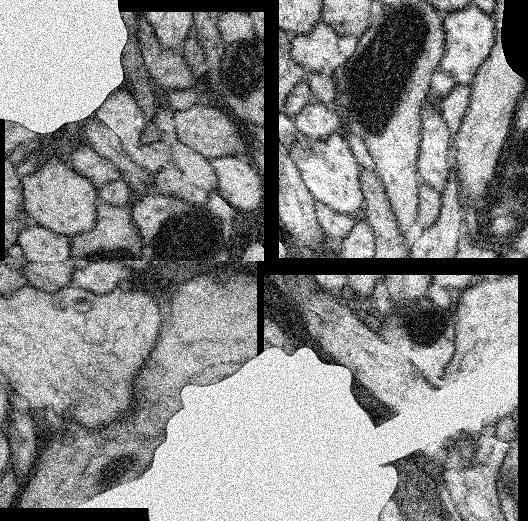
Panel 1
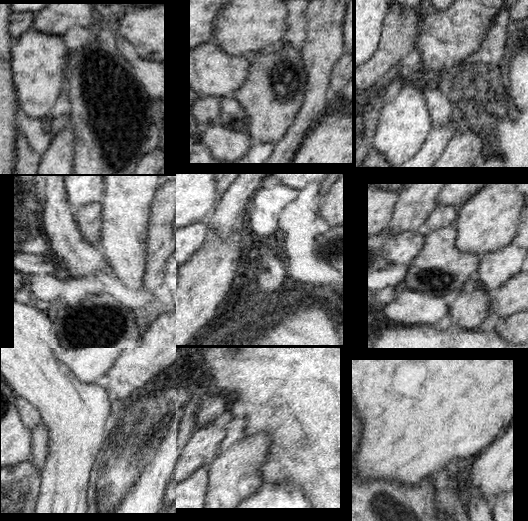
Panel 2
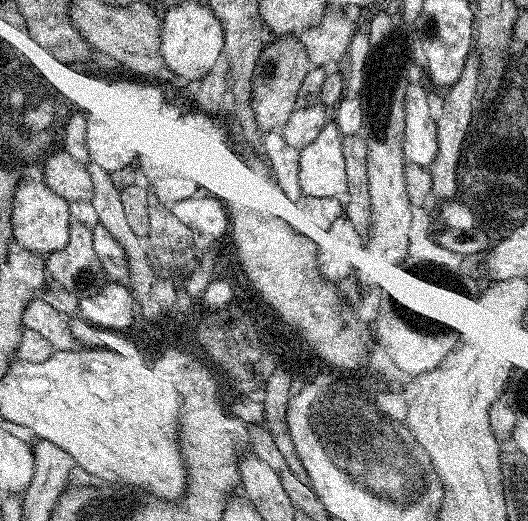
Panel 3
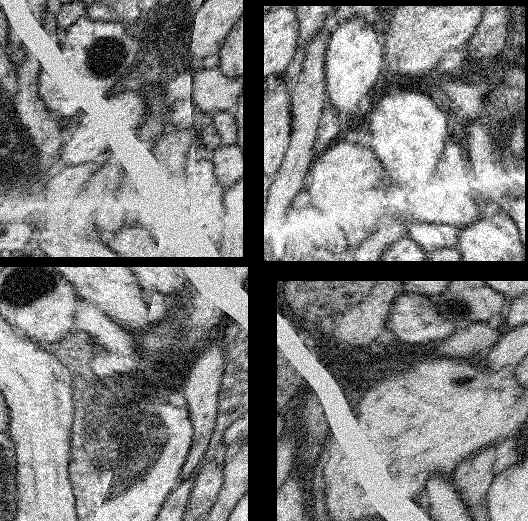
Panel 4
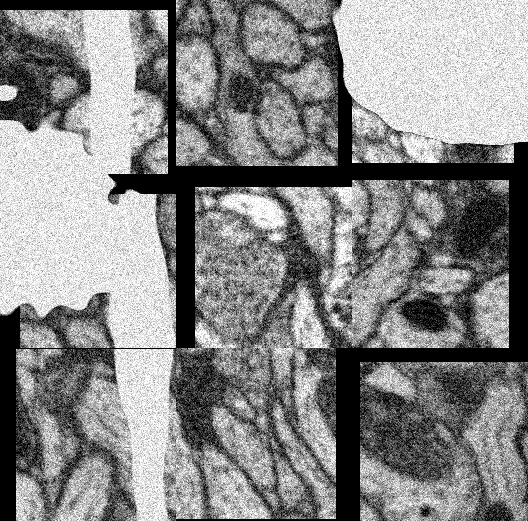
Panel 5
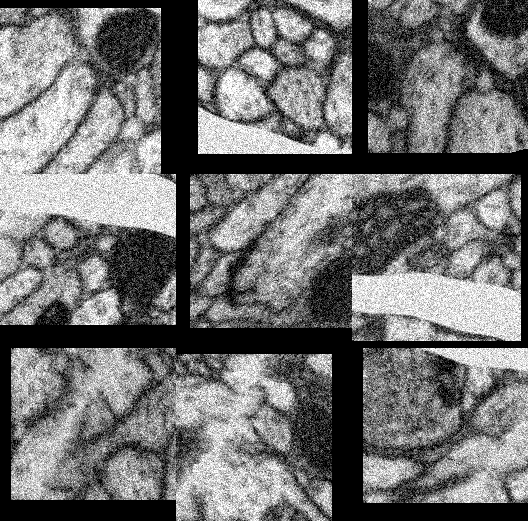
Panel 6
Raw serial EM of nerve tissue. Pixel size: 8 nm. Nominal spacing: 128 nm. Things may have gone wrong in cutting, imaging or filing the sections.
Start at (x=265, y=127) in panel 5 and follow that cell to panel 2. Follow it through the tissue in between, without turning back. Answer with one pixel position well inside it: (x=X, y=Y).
(x=270, y=97)

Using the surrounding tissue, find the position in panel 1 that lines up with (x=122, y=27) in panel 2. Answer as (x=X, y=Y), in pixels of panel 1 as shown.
(x=372, y=0)

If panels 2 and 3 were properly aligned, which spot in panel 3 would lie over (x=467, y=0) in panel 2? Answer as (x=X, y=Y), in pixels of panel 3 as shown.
(x=55, y=7)

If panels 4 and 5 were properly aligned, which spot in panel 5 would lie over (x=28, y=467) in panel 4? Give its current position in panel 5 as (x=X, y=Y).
(x=525, y=495)

